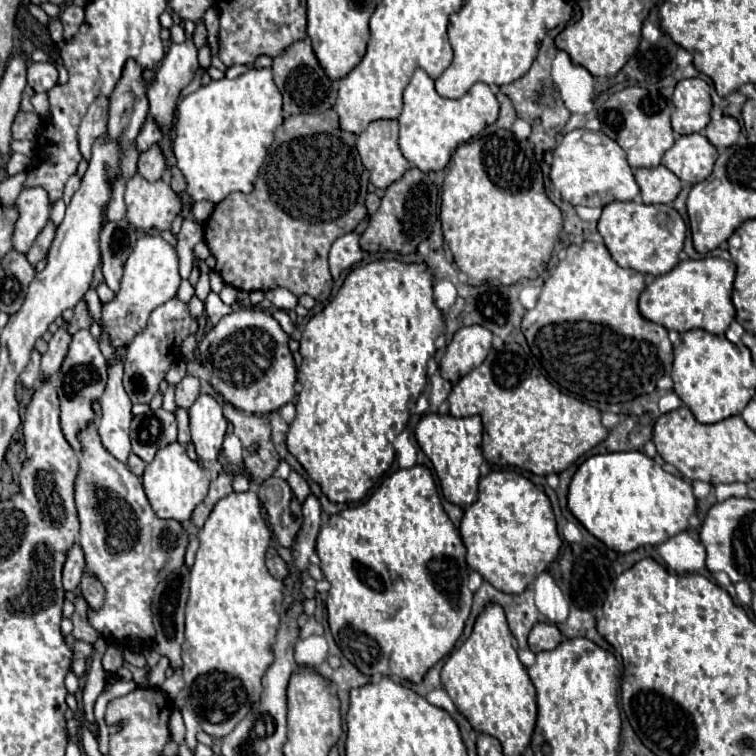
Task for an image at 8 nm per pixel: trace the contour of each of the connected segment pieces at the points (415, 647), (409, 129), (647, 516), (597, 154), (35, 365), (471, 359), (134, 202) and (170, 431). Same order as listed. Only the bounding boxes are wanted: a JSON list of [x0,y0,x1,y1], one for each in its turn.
[[315,466,471,682],[399,70,499,172],[569,452,695,552],[551,130,639,206],[21,350,41,388],[441,326,493,384],[125,174,183,230],[129,408,177,464]]

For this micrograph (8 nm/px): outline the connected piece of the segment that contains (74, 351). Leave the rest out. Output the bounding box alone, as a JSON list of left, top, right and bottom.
[51,330,107,452]

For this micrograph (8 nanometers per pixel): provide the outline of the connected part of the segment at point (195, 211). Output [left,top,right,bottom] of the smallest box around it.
[191,200,215,224]

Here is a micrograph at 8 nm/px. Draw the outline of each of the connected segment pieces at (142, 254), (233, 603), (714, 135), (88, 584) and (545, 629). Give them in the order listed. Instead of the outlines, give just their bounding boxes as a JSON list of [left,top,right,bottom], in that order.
[[103,234,181,348],[183,490,283,738],[705,116,741,148],[79,572,105,608],[529,622,561,654]]

